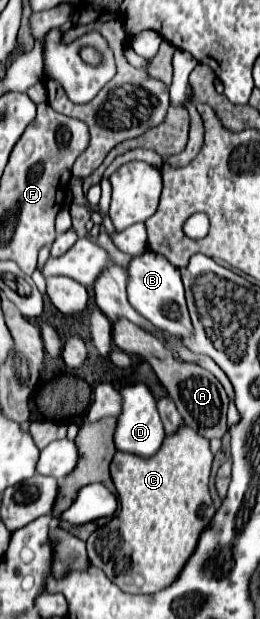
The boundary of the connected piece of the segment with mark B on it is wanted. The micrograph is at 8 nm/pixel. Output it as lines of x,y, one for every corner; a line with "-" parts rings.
143,253
139,257
133,257
127,267
127,295
133,309
143,315
147,321
151,321
155,327
161,327
175,335
189,335
191,333
191,319
185,305
183,295
183,283
179,269
173,267
163,255
157,253

